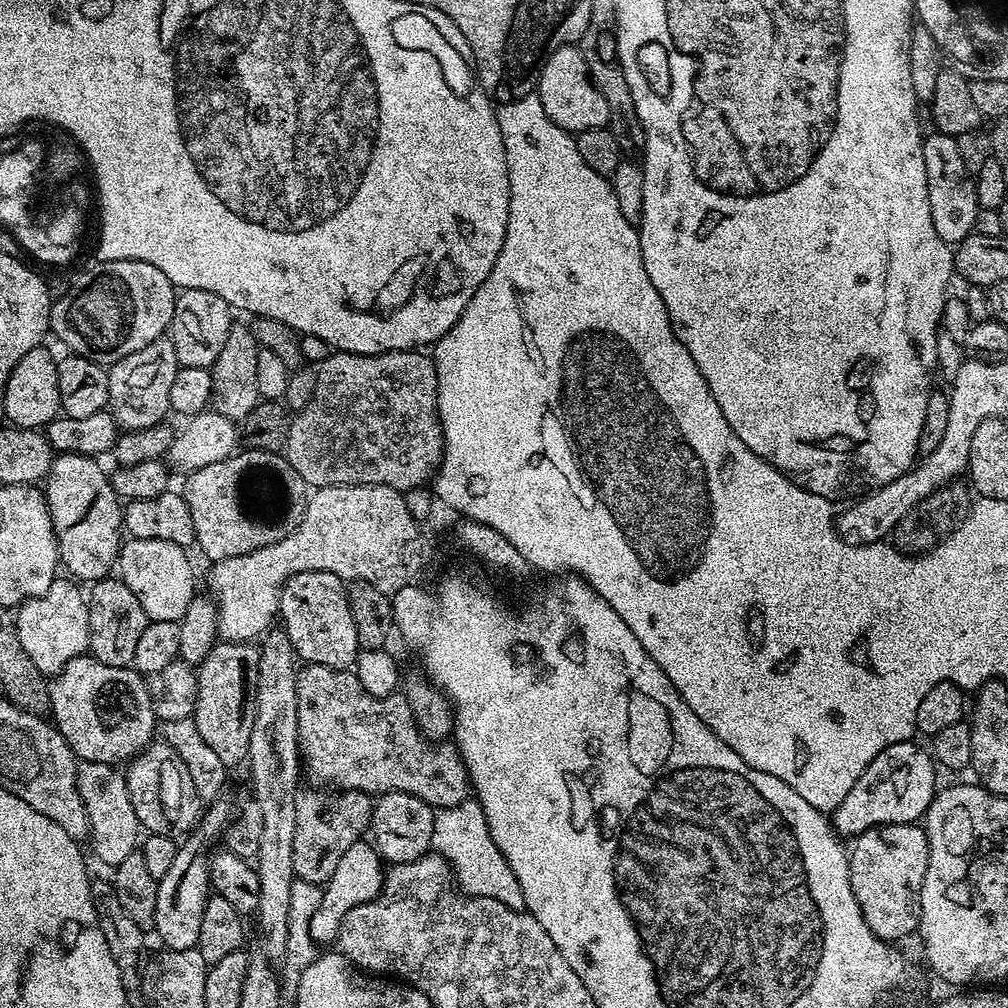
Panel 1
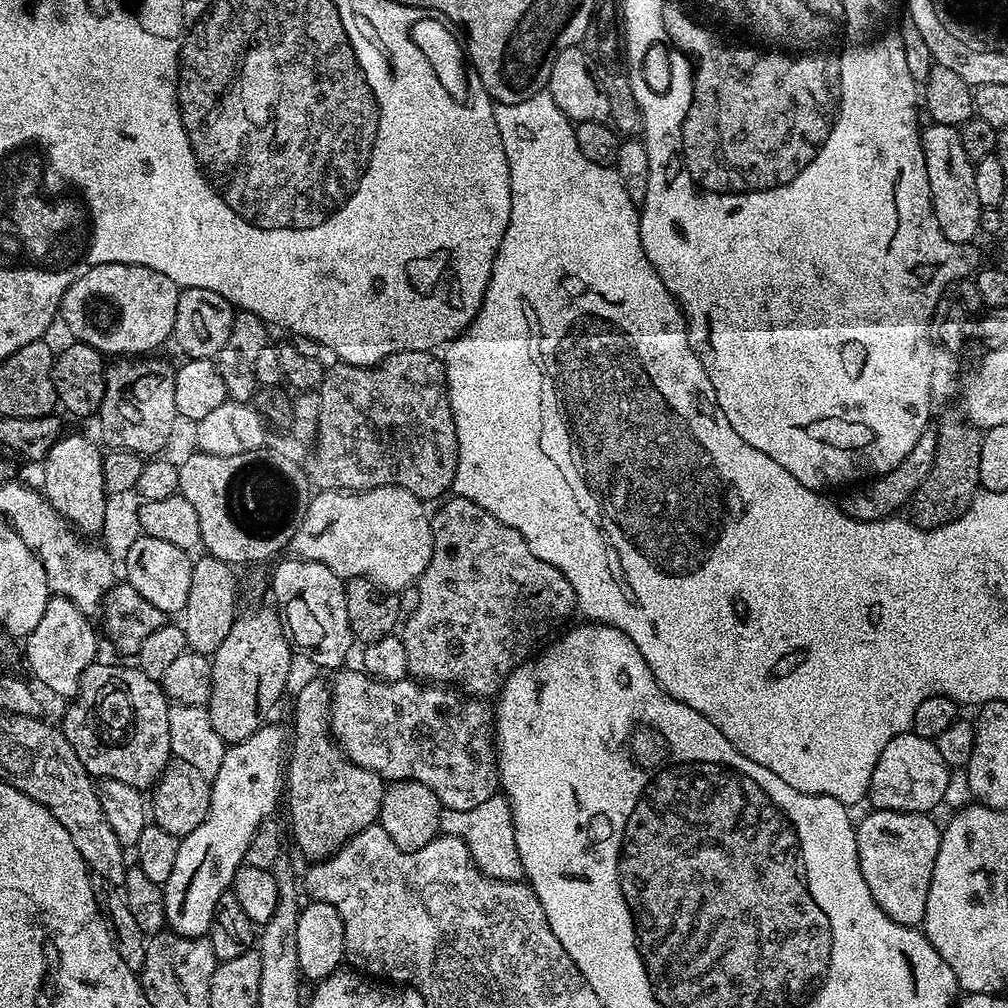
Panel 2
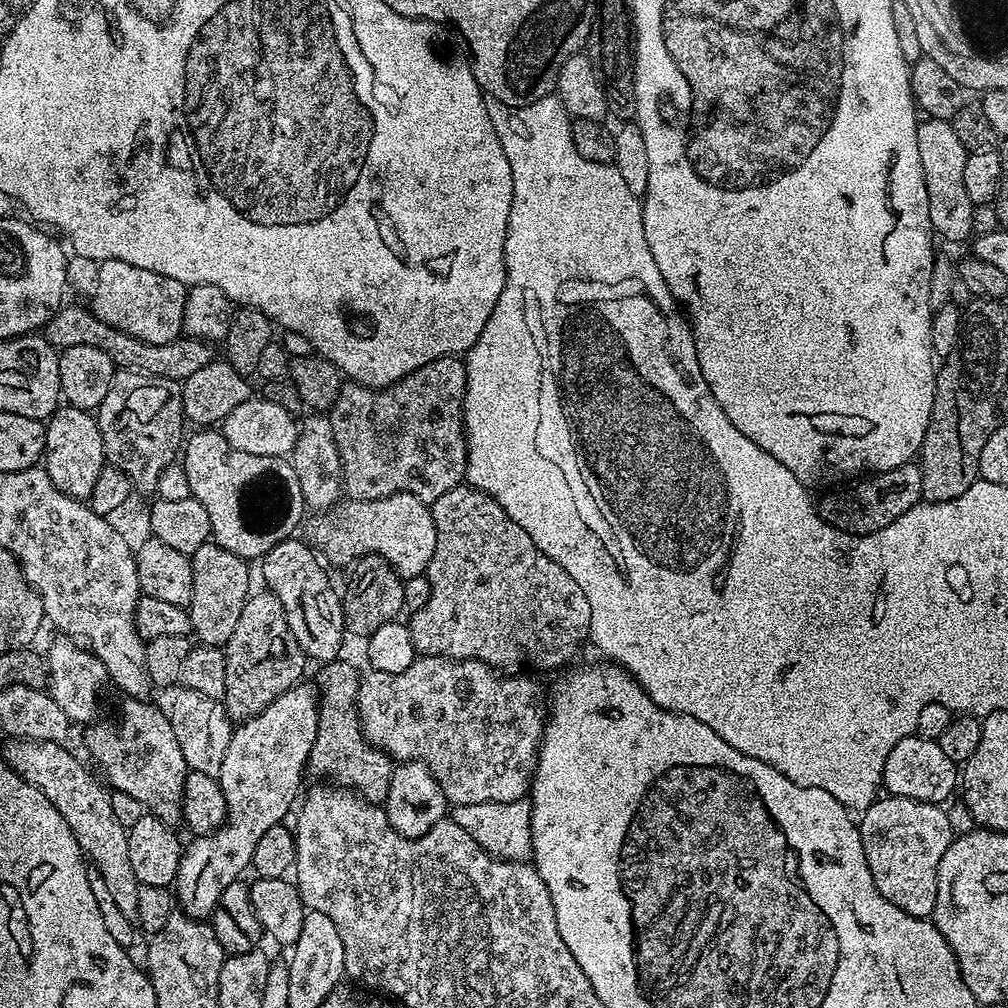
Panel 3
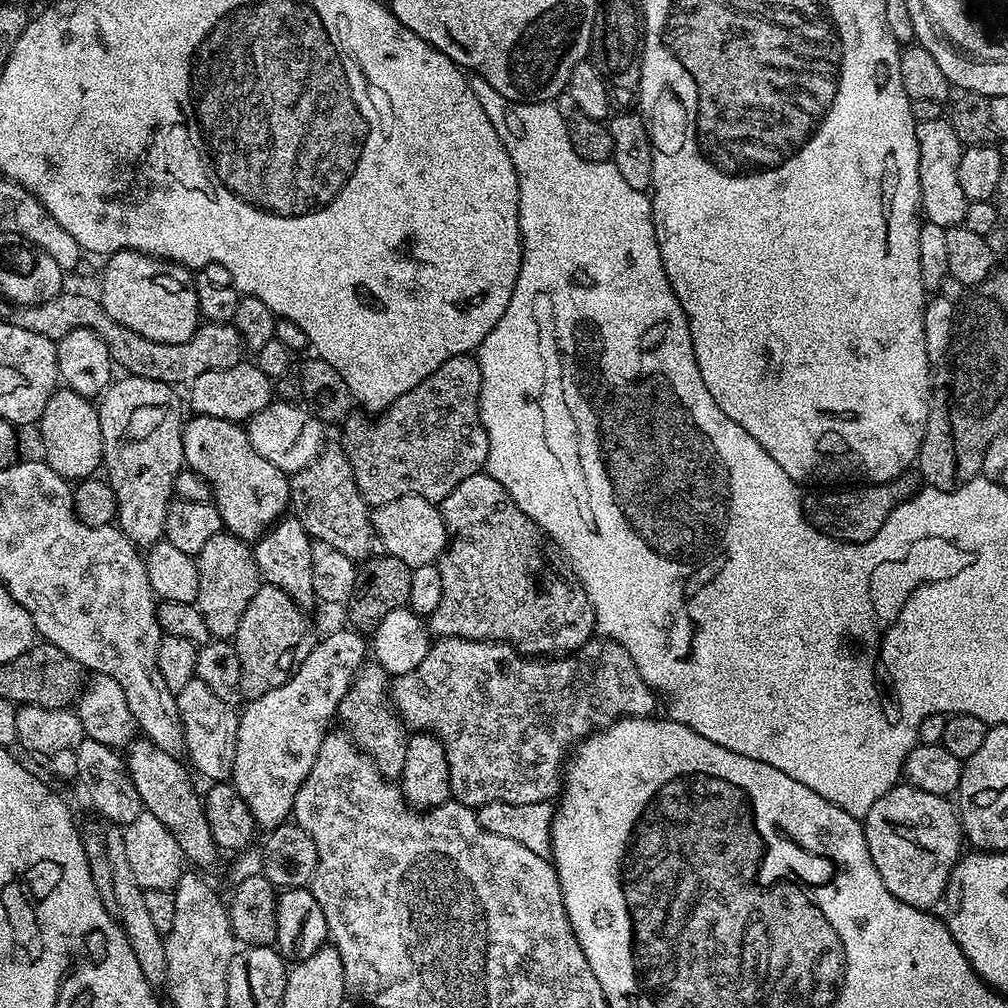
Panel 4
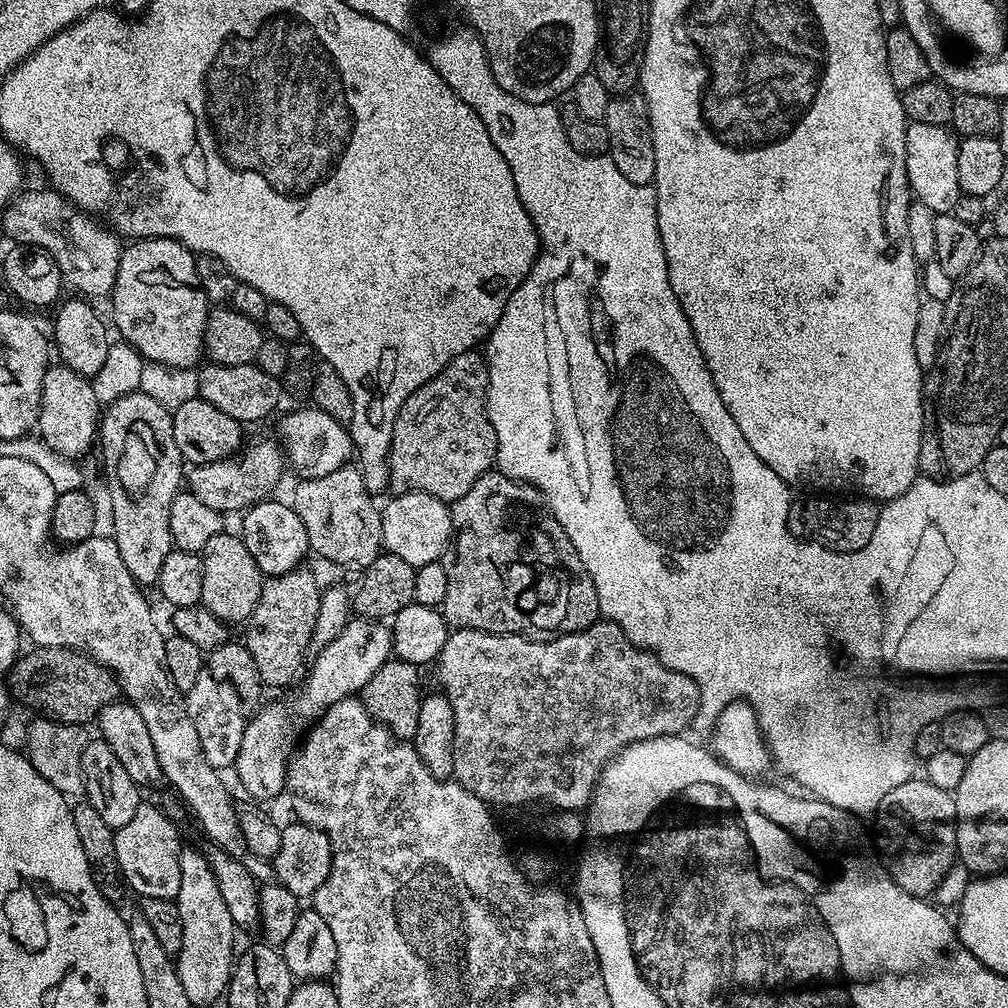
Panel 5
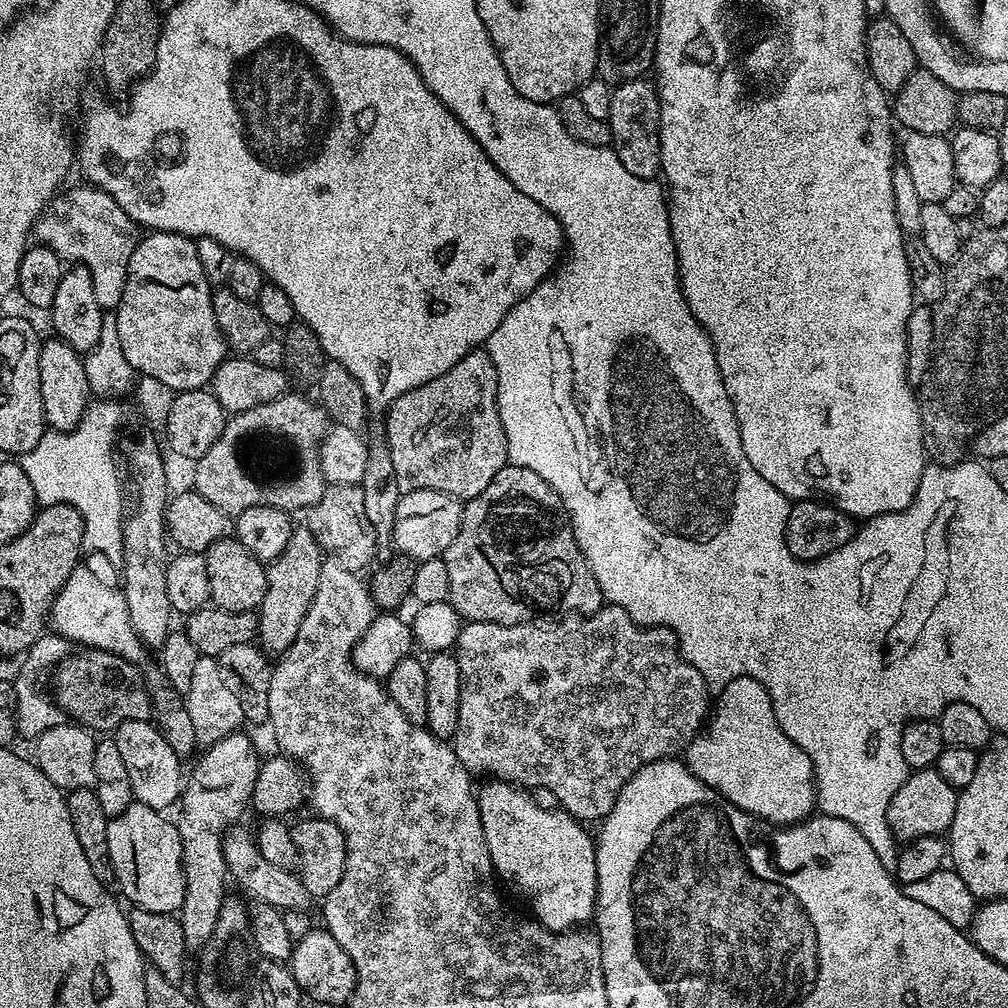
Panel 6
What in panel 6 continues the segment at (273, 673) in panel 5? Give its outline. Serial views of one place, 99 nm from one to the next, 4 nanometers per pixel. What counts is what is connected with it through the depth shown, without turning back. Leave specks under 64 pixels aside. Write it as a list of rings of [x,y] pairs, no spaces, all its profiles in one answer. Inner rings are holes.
[[[296,526],[293,527],[290,542],[286,542],[286,550],[282,550],[282,554],[278,554],[278,558],[267,565],[266,594],[258,609],[258,644],[265,653],[282,654],[294,642],[302,626],[302,618],[306,610],[310,610],[310,602],[314,602],[314,594],[318,590],[318,574],[322,574],[325,559],[325,553],[311,530],[307,526]]]

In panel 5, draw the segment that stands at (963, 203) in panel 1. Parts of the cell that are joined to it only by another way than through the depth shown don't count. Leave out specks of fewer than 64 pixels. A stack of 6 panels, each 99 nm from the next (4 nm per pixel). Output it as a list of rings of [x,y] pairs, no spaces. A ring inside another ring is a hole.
[[[911,122],[906,130],[906,174],[911,195],[917,201],[928,206],[935,214],[955,213],[961,198],[958,186],[958,146],[960,140],[951,127],[942,125],[926,125],[923,122]]]

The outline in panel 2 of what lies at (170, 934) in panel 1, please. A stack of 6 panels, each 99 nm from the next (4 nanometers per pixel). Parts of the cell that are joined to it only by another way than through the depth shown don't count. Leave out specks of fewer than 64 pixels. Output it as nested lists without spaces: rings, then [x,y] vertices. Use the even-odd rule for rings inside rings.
[[[261,726],[250,738],[227,745],[222,754],[222,767],[211,780],[210,810],[198,826],[198,830],[190,830],[180,841],[178,858],[174,861],[174,871],[163,884],[164,905],[166,906],[167,927],[179,936],[207,937],[212,930],[214,910],[218,910],[218,898],[229,891],[236,871],[244,864],[244,855],[250,846],[250,838],[262,822],[273,815],[276,803],[281,803],[282,793],[286,788],[286,753],[290,744],[286,732],[280,728]]]

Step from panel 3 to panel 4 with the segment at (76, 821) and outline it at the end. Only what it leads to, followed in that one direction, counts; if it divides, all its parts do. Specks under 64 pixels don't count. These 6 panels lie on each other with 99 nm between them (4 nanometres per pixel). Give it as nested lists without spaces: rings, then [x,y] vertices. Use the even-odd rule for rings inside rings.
[[[108,831],[103,833],[103,837],[108,849],[110,866],[113,868],[115,905],[117,907],[115,917],[130,942],[130,950],[134,950],[134,958],[138,958],[138,966],[142,966],[142,974],[146,974],[146,982],[153,986],[163,985],[166,978],[164,936],[155,928],[153,920],[150,919],[150,910],[146,906],[144,889],[138,886],[133,872],[130,871],[130,862],[126,862],[123,831]]]

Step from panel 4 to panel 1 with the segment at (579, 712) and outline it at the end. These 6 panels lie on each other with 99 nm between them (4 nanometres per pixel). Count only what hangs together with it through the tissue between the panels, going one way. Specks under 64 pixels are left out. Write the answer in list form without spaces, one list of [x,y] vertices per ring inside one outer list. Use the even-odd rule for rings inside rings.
[[[309,663],[303,667],[296,677],[296,738],[300,743],[303,767],[307,775],[309,772],[320,783],[317,785],[369,794],[405,792],[414,794],[414,798],[422,798],[436,810],[456,806],[469,799],[468,772],[455,743],[429,742],[415,724],[407,698],[399,691],[389,696],[366,694],[355,671]]]

